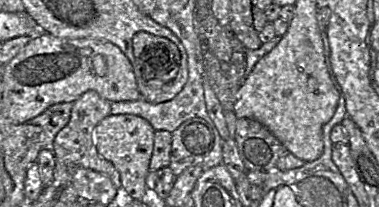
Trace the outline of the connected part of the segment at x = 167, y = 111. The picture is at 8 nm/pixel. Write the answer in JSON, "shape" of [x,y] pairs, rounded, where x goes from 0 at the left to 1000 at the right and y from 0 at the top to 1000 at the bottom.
{"shape":[[[478,251],[475,329],[496,324],[496,382],[483,430],[456,478],[430,498],[396,498],[375,473],[354,488],[309,488],[293,498],[293,551],[351,551],[385,575],[406,618],[409,633],[435,628],[446,638],[462,633],[483,589],[504,570],[533,570],[551,609],[565,599],[554,575],[536,420],[536,362],[515,329],[515,304],[496,304],[493,256]]]}

